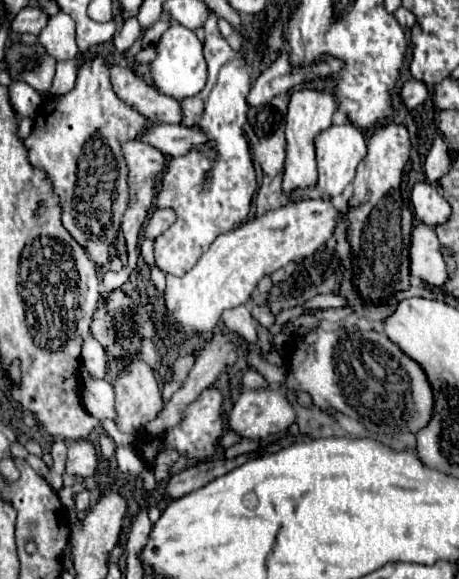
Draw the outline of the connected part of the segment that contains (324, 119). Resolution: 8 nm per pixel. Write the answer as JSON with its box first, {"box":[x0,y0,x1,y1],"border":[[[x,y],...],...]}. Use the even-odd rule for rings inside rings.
{"box":[283,89,337,193],"border":[[[297,89],[291,93],[289,113],[287,113],[287,159],[285,159],[285,175],[283,175],[283,191],[289,193],[297,187],[309,187],[317,183],[317,167],[315,167],[315,135],[331,125],[333,113],[337,111],[337,97],[329,89]]]}

